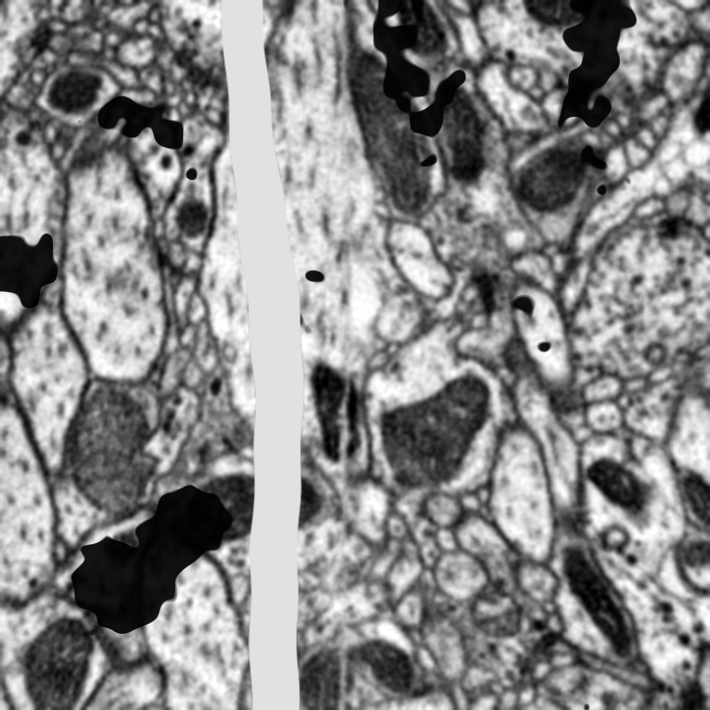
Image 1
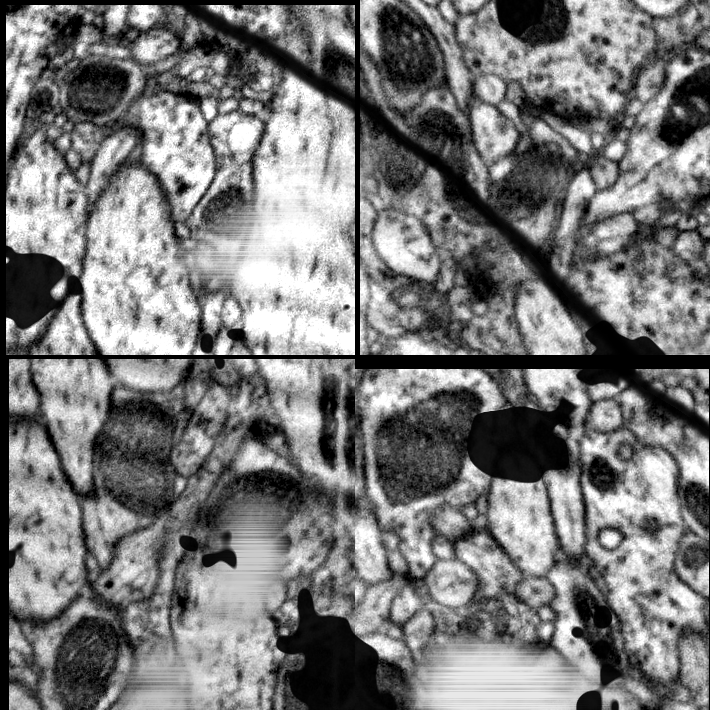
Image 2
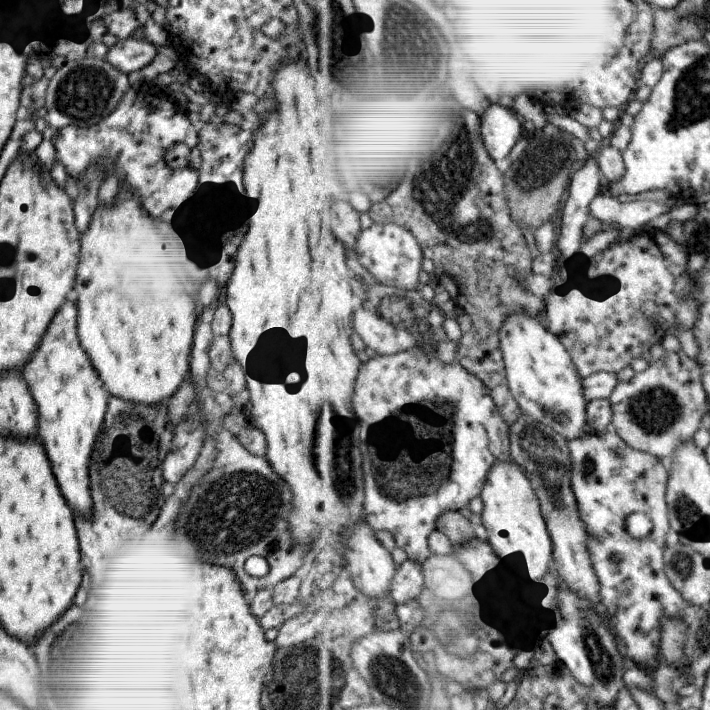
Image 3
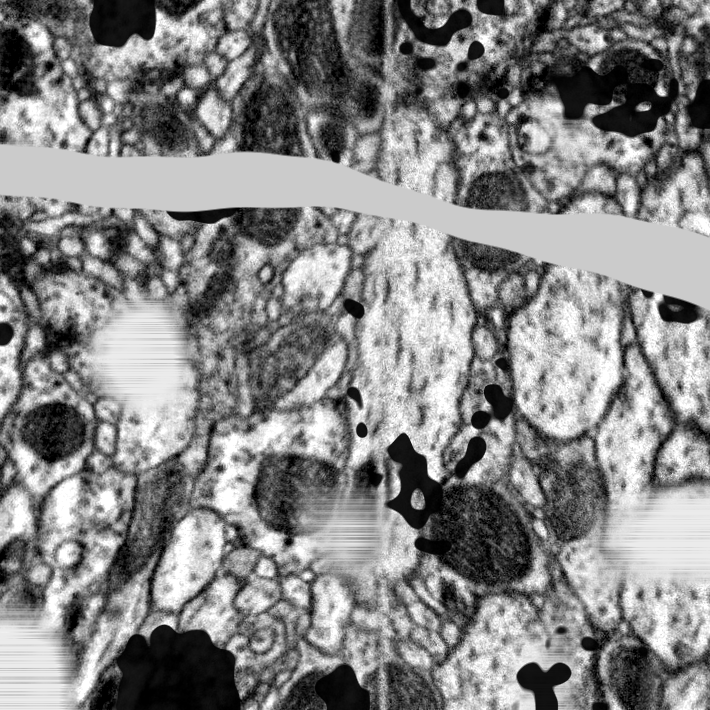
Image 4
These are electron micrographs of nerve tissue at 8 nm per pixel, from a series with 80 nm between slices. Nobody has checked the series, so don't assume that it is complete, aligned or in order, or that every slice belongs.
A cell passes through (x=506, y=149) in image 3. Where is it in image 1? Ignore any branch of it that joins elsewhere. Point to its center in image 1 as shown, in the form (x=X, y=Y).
(x=521, y=114)

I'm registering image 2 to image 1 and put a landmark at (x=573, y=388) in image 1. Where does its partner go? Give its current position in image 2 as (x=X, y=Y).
(x=572, y=387)

